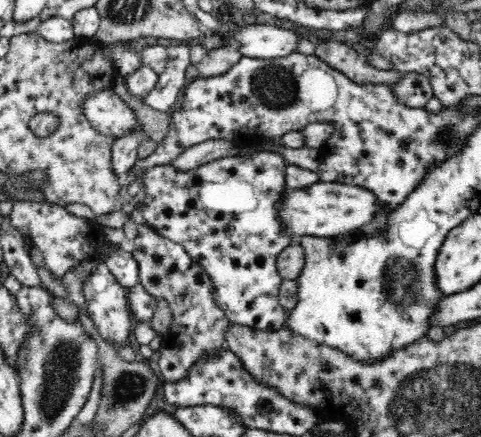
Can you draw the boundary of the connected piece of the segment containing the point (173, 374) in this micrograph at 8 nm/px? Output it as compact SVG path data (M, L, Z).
M144 223L137 225L137 231L138 234L133 240L134 247L131 253L134 262L138 264L139 283L149 295L157 300L164 299L171 307L173 314L168 337L160 345L163 355L159 357L159 371L164 381L181 381L187 375L189 367L201 359L201 355L213 355L213 351L226 347L223 333L229 327L230 321L225 316L225 312L213 300L213 284L211 284L209 276L203 272L199 263L189 258L181 244L175 244L171 240L161 237L150 225Z

